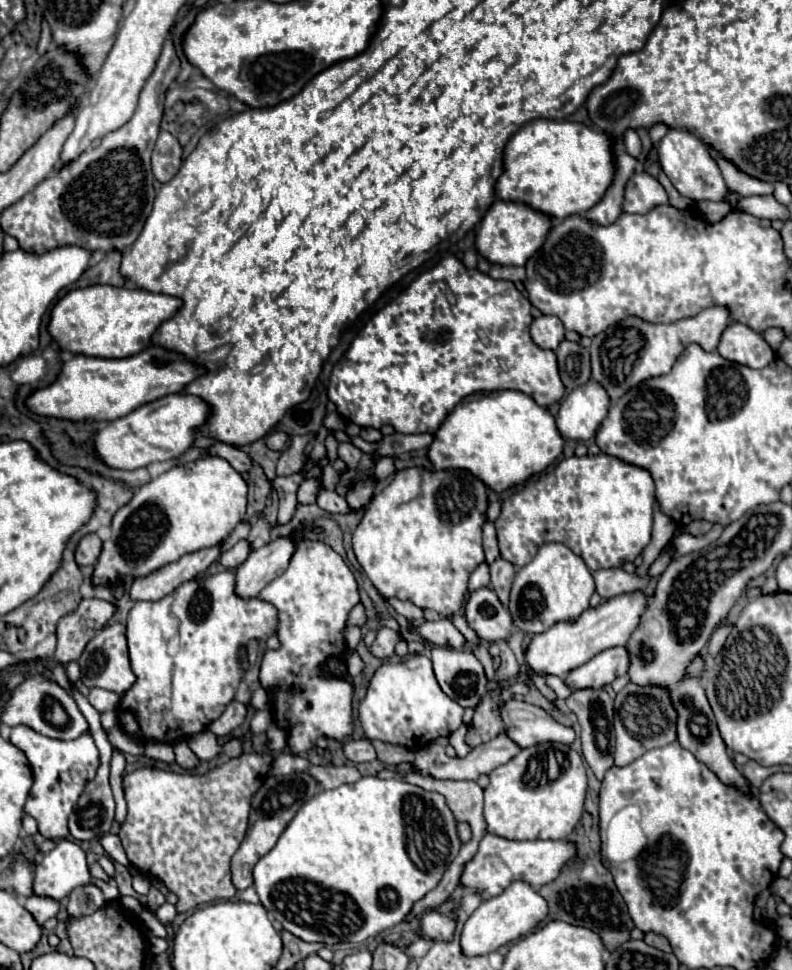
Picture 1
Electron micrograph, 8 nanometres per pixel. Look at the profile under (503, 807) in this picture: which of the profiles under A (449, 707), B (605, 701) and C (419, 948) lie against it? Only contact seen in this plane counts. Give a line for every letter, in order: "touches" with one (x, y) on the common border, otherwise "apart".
A: apart
B: touches (585, 763)
C: apart

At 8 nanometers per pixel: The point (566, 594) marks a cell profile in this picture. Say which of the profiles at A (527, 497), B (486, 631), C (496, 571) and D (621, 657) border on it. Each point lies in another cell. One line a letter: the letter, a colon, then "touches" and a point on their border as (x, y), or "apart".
A: touches (567, 547)
B: touches (510, 616)
C: touches (511, 587)
D: apart

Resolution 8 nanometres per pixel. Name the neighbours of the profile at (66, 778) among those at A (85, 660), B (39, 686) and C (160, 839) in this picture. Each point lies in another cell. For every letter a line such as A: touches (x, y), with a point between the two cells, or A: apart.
A: apart
B: touches (47, 735)
C: apart

